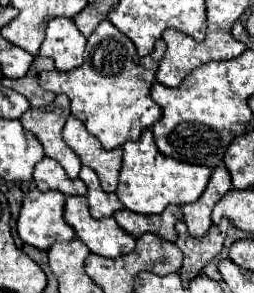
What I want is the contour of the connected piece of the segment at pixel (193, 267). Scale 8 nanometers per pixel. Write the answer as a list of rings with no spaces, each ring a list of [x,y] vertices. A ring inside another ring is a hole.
[[[177,221],[175,231],[177,231],[177,241],[175,245],[183,251],[185,255],[185,265],[187,265],[187,273],[189,277],[197,275],[201,271],[203,265],[207,265],[221,249],[223,249],[223,241],[227,235],[227,227],[229,225],[213,225],[203,237],[191,237],[187,233],[187,227],[183,221]]]

